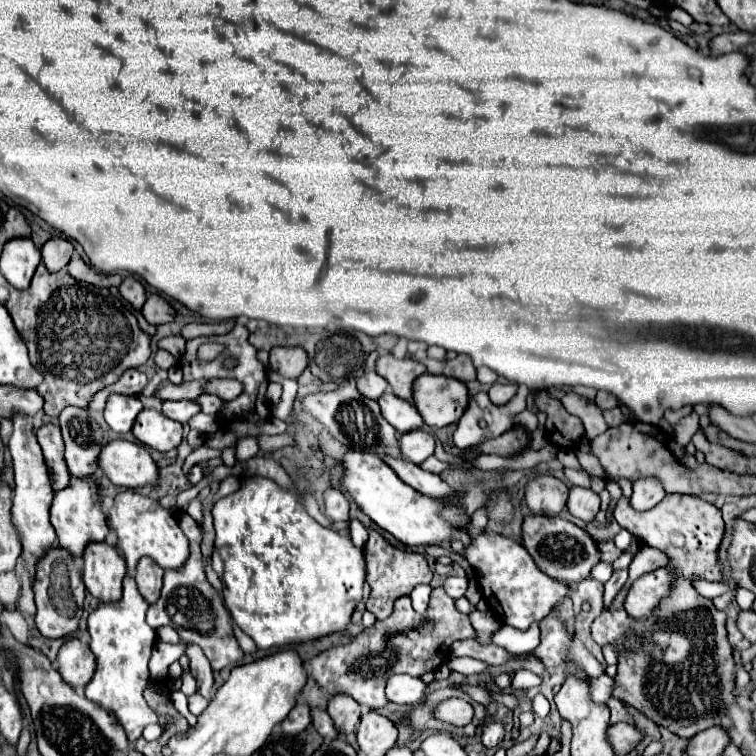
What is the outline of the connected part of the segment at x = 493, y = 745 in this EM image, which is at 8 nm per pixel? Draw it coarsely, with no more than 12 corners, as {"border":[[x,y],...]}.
{"border":[[489,719],[483,727],[483,745],[493,753],[505,735],[503,723]]}

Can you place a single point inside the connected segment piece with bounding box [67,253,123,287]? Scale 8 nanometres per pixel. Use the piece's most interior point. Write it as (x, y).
(77, 267)

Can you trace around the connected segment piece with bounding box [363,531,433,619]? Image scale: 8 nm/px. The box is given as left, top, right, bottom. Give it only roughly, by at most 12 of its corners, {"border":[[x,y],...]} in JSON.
{"border":[[377,531],[363,547],[367,611],[389,617],[395,599],[433,577],[423,555]]}

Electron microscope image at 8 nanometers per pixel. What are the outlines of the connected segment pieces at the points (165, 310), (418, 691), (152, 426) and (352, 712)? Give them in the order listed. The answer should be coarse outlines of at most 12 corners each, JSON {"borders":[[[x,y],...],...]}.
{"borders":[[[149,295],[141,313],[151,325],[175,319],[161,295]],[[391,673],[385,695],[391,703],[419,705],[425,683]],[[143,409],[133,435],[155,451],[179,447],[181,423]],[[333,695],[327,713],[341,735],[353,733],[359,703],[349,695]]]}

